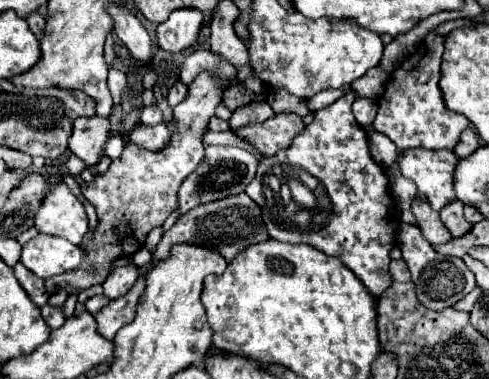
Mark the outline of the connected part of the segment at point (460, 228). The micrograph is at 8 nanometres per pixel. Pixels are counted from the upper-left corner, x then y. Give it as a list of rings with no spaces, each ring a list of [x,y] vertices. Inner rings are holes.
[[[452,202],[452,204],[448,204],[448,206],[444,206],[442,208],[442,212],[440,212],[440,218],[442,218],[442,222],[446,224],[446,228],[450,230],[450,234],[454,236],[454,238],[458,238],[458,236],[464,236],[464,232],[470,232],[470,228],[472,228],[472,224],[464,218],[464,214],[462,214],[462,202]]]

